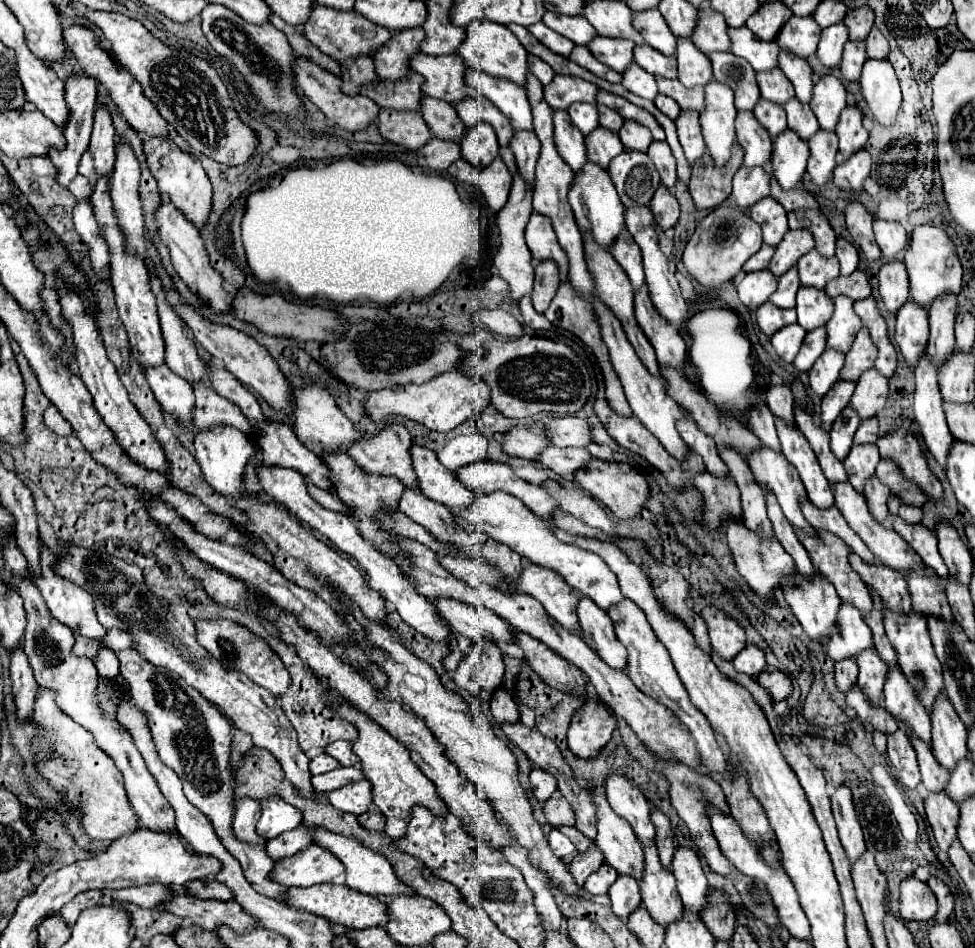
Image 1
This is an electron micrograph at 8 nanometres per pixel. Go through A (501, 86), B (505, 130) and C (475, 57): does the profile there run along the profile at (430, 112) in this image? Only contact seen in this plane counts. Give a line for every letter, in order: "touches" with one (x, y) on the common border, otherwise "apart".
A: apart
B: touches (459, 116)
C: apart

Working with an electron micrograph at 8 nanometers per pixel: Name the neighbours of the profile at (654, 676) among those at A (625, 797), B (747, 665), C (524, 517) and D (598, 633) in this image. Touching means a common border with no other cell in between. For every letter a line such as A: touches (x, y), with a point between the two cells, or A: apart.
A: apart
B: apart
C: touches (615, 603)
D: touches (618, 639)

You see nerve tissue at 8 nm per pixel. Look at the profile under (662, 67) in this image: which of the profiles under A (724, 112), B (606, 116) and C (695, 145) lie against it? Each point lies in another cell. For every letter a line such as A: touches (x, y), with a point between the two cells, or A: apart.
A: apart
B: apart
C: apart

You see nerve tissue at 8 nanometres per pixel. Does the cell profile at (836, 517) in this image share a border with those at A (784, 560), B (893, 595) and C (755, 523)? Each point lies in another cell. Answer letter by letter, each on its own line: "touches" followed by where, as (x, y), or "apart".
A: apart
B: touches (862, 559)
C: apart

